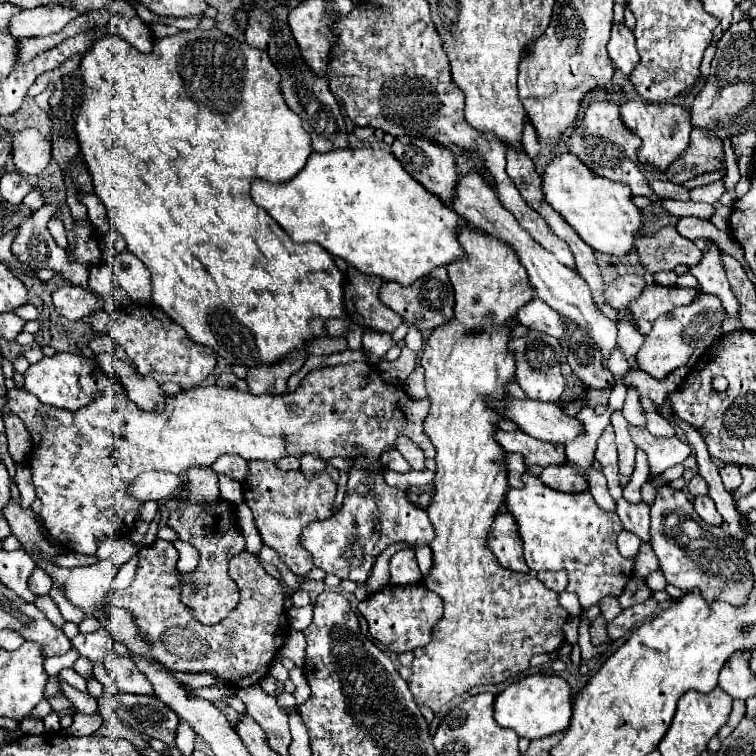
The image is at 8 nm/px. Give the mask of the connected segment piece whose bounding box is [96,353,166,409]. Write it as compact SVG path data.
M114 353L96 355L96 361L110 375L120 379L128 399L134 401L140 409L162 409L162 397L166 397L166 393L160 389L158 381L154 381L152 377L138 375L130 363L120 361Z

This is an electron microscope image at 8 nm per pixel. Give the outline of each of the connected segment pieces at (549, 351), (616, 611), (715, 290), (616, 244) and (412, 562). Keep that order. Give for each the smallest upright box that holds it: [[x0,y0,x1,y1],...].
[[510,331,564,403],[600,597,622,621],[690,245,740,317],[542,153,644,259],[390,549,422,585]]

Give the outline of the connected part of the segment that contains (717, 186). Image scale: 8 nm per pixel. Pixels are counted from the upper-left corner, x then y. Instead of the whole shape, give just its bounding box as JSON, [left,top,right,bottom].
[690,178,725,204]

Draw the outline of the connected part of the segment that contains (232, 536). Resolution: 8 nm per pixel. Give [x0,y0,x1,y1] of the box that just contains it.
[168,501,244,625]

